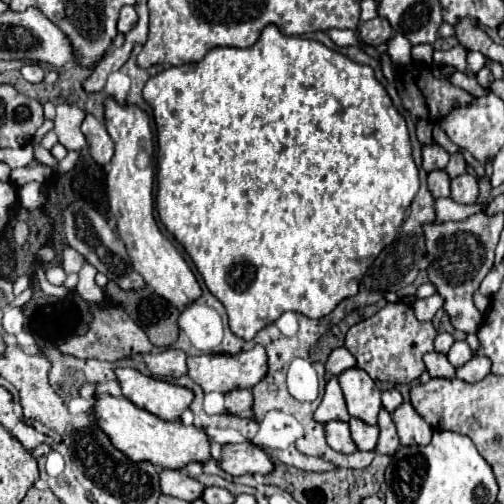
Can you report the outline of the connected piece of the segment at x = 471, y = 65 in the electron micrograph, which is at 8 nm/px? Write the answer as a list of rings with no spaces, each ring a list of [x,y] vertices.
[[[469,51],[466,57],[467,67],[473,72],[472,75],[476,76],[478,71],[485,66],[486,57],[481,52]]]

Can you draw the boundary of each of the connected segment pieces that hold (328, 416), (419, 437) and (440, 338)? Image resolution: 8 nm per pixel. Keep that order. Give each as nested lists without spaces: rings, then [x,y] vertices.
[[[331,378],[325,386],[325,394],[323,394],[323,400],[319,404],[319,408],[315,410],[315,420],[325,424],[329,420],[349,420],[349,412],[347,412],[347,406],[345,406],[345,398],[343,398],[343,392],[341,392],[341,386],[339,386],[339,380],[337,378]]]
[[[403,402],[393,412],[393,422],[397,426],[397,434],[403,446],[413,446],[413,444],[425,446],[431,442],[433,428],[415,412],[415,408],[409,402]]]
[[[437,334],[437,338],[435,338],[435,350],[441,352],[441,354],[447,354],[453,342],[455,340],[453,340],[451,334]]]

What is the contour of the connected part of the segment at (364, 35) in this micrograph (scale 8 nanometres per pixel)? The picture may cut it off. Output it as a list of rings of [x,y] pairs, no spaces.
[[[381,16],[363,22],[363,24],[357,28],[357,32],[359,32],[359,38],[361,38],[365,44],[369,44],[369,46],[379,46],[381,42],[387,42],[387,40],[391,38],[391,26],[389,26],[389,22],[387,22],[385,18],[381,18]]]

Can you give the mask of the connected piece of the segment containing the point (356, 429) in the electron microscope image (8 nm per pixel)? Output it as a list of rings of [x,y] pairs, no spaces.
[[[351,418],[349,426],[351,426],[353,442],[357,444],[359,450],[363,450],[363,452],[375,450],[377,440],[379,440],[379,426],[369,426],[359,418]]]

